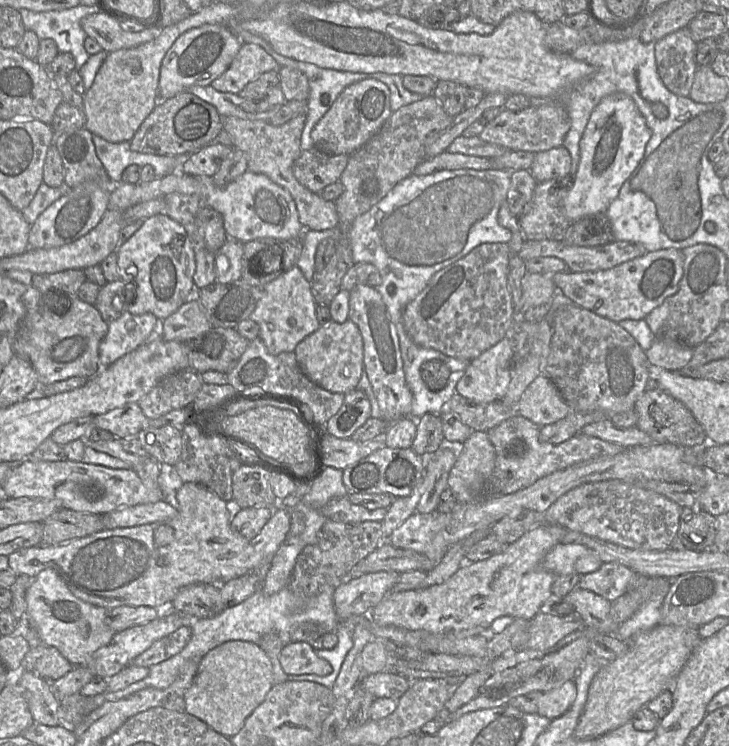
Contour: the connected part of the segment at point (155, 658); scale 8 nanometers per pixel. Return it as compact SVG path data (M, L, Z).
M189 623L182 625L171 634L155 641L148 649L136 657L132 664L143 667L156 665L179 653L191 637Z

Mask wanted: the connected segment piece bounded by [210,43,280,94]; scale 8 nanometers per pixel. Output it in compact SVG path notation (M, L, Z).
M242 43L228 69L210 85L220 92L239 94L249 82L279 67L277 61L261 46Z

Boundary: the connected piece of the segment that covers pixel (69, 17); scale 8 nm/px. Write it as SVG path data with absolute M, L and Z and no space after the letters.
M96 5L76 7L65 10L35 12L28 9L18 10L26 30L35 32L39 40L52 39L59 52L71 53L75 59L75 70L79 71L90 55L84 48L88 37L81 27L81 20L99 13Z

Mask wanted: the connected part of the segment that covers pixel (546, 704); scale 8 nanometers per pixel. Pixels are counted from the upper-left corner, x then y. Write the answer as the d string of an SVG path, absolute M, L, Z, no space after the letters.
M574 680L566 681L560 687L542 693L538 700L537 713L553 720L564 714L573 704L577 696Z

